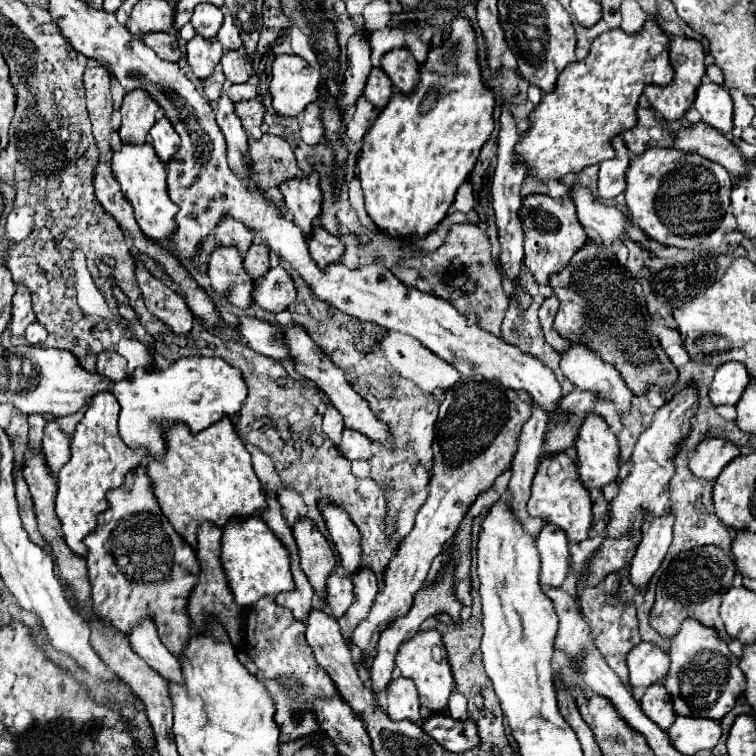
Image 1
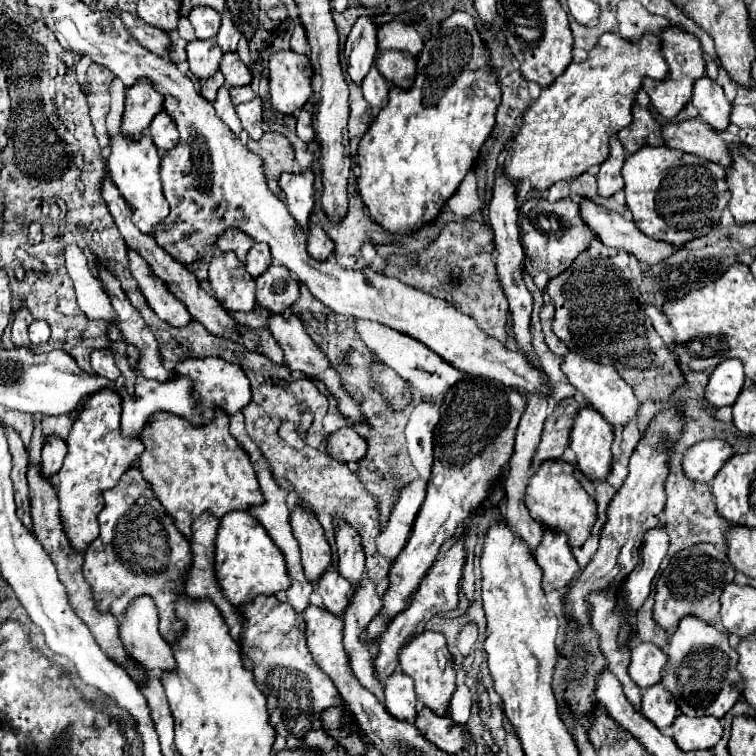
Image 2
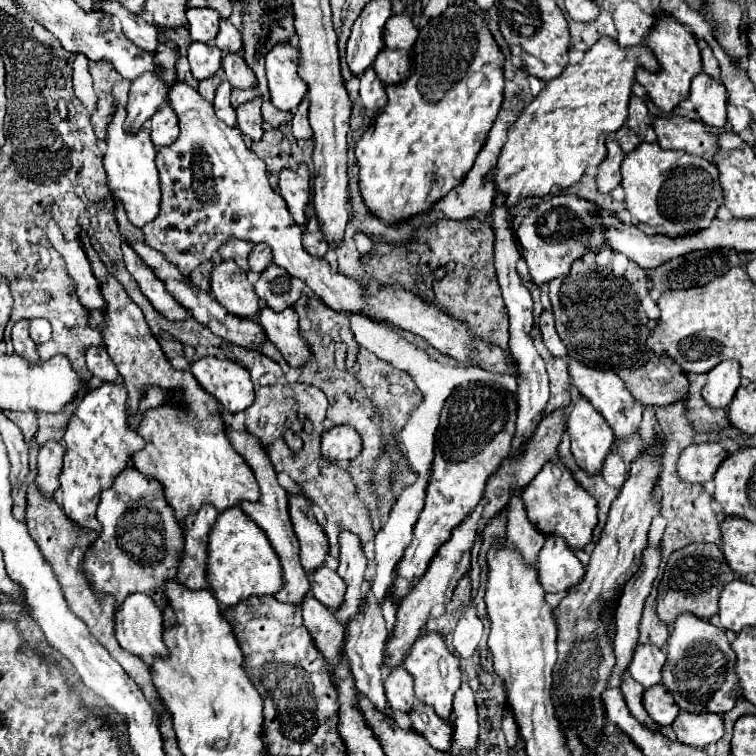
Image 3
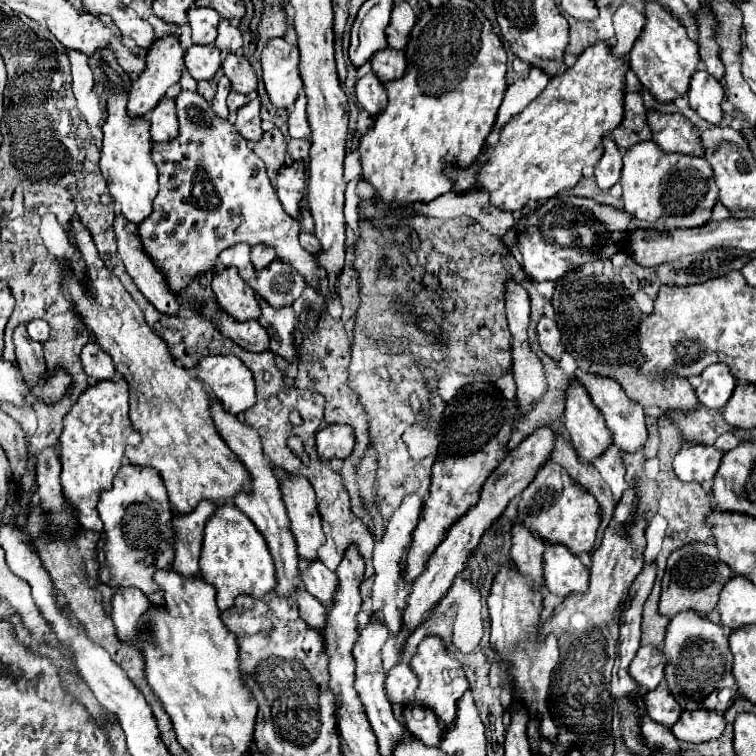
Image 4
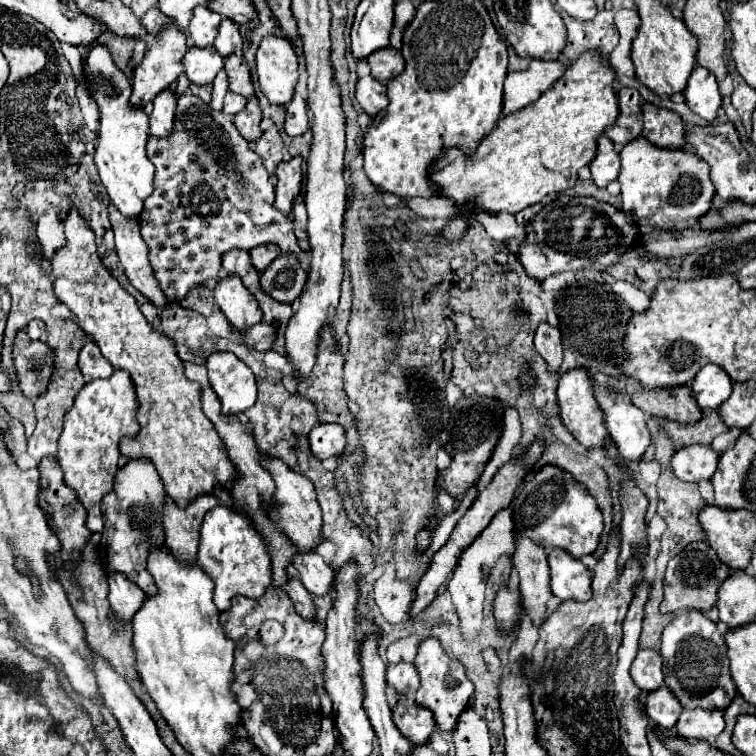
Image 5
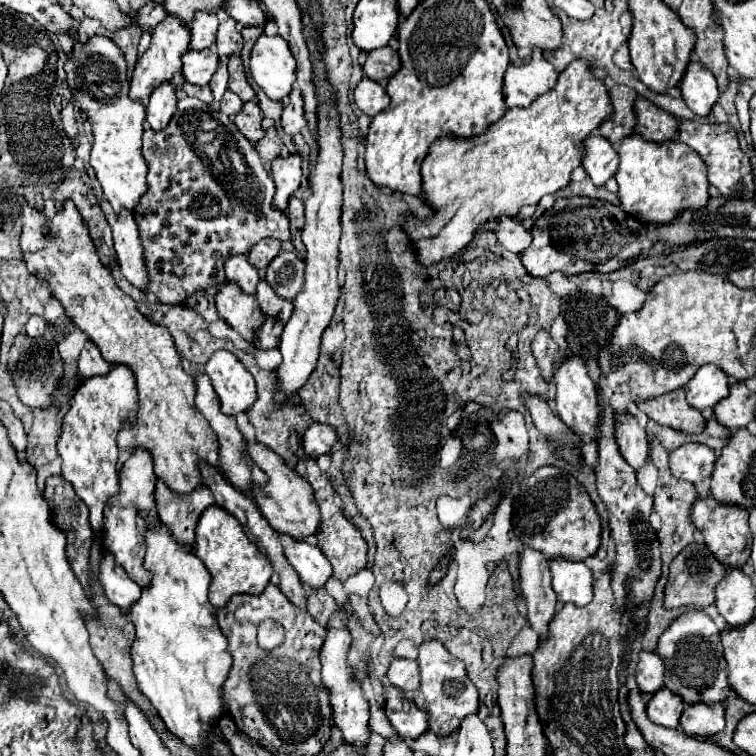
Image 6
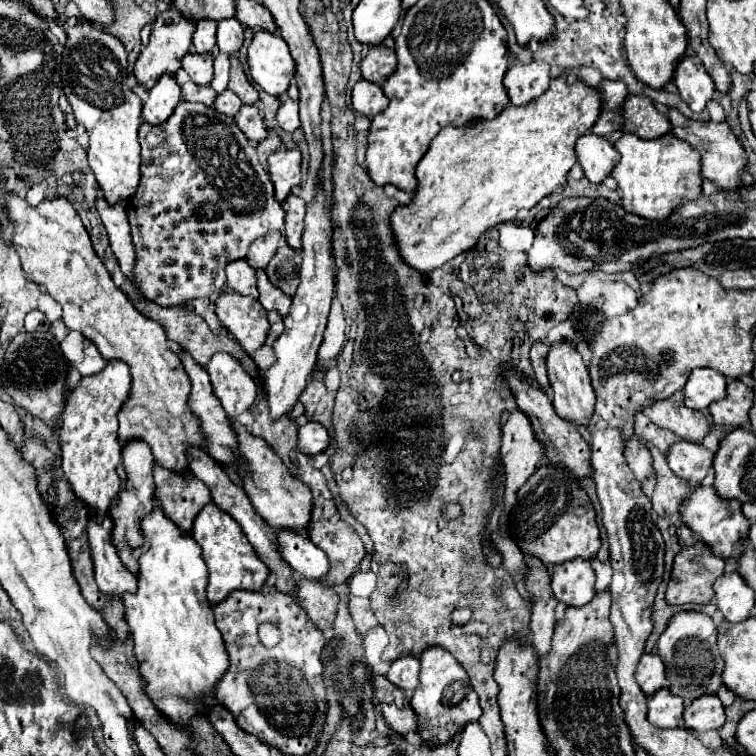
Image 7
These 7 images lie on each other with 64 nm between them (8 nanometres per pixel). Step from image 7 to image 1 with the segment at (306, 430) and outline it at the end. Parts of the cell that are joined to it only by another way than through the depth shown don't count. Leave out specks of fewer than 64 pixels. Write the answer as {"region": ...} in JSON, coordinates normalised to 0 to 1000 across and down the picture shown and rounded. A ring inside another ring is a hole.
{"region":[[[455,569],[452,574],[452,585],[447,587],[447,595],[460,606],[460,608],[487,608],[492,603],[489,598],[489,582],[471,571],[471,569]]]}

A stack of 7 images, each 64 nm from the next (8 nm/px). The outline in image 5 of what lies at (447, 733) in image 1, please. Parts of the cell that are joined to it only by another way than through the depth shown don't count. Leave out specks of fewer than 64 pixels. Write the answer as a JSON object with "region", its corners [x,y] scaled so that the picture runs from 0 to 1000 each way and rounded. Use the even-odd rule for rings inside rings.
{"region":[[[534,921],[526,923],[526,934],[521,939],[521,955],[526,966],[548,984],[566,984],[577,963],[571,942]]]}

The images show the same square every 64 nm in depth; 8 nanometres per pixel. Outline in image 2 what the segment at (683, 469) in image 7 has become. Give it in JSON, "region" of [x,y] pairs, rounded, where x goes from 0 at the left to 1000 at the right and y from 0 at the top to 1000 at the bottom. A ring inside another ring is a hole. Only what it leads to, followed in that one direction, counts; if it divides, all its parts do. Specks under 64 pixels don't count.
{"region":[[[929,582],[905,598],[905,627],[921,638],[939,638],[950,622],[971,603],[971,593],[960,582]]]}

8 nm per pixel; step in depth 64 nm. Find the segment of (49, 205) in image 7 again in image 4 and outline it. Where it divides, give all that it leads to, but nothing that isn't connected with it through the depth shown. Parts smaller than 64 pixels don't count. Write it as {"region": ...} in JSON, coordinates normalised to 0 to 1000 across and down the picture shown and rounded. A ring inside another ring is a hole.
{"region":[[[103,288],[95,291],[95,310],[114,344],[124,389],[114,386],[114,376],[108,376],[90,352],[85,352],[82,384],[93,386],[95,399],[114,434],[124,442],[127,455],[148,471],[153,492],[172,511],[172,556],[188,577],[185,590],[167,595],[172,614],[204,619],[212,627],[225,667],[235,680],[249,680],[267,661],[299,667],[307,664],[315,651],[331,653],[331,627],[288,574],[278,550],[280,529],[270,516],[270,508],[230,481],[222,458],[193,429],[185,405],[164,384],[161,373],[138,352],[116,302]]]}

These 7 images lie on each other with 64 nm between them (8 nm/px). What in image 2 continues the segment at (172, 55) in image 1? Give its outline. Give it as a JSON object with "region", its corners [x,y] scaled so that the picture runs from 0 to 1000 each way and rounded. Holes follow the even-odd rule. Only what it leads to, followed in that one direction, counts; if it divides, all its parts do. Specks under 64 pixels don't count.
{"region":[[[159,16],[161,29],[167,32],[169,42],[198,69],[206,74],[220,74],[225,69],[225,48],[222,42],[212,42],[212,37],[198,37],[198,32],[190,32],[183,21],[175,21],[169,16]]]}

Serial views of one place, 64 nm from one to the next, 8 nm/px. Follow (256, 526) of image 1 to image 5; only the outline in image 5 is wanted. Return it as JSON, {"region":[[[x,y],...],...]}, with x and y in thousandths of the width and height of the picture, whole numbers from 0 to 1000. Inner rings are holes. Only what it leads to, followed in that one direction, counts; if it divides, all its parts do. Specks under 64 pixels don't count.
{"region":[[[299,667],[280,672],[265,701],[262,749],[283,767],[283,796],[288,807],[302,807],[310,788],[323,786],[328,791],[344,791],[360,772],[360,743],[349,712],[336,701],[331,688]]]}

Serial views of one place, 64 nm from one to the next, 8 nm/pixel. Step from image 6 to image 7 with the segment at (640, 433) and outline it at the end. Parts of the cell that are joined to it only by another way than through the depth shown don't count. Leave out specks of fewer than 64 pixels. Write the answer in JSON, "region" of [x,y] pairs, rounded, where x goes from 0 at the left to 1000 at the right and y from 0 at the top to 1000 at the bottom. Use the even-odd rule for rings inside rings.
{"region":[[[836,574],[833,579],[828,579],[825,598],[828,598],[828,611],[836,619],[841,635],[852,638],[857,632],[857,627],[862,624],[862,603],[844,574]]]}

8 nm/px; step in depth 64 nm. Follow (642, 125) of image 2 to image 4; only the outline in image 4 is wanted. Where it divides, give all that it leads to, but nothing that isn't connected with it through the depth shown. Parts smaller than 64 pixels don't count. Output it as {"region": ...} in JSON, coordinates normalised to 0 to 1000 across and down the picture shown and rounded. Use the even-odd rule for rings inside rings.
{"region":[[[828,122],[825,140],[828,140],[828,153],[825,153],[823,164],[810,175],[810,183],[820,198],[831,198],[839,190],[862,183],[862,175],[854,161],[854,143],[849,138],[849,127],[839,124],[839,122]]]}

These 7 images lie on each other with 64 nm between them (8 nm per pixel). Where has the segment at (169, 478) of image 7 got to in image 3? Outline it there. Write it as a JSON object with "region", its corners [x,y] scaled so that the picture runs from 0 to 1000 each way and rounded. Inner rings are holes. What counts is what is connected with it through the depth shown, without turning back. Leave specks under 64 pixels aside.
{"region":[[[270,669],[262,680],[246,685],[243,693],[243,735],[235,751],[235,770],[251,780],[278,780],[270,741],[275,735],[275,704],[286,690],[286,672]]]}

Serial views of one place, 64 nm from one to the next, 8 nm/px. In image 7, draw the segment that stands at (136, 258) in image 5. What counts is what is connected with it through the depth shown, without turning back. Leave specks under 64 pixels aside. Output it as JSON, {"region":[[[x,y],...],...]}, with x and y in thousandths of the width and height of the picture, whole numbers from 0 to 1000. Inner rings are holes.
{"region":[[[130,262],[127,275],[140,299],[140,307],[146,312],[146,323],[148,323],[148,333],[153,336],[161,360],[172,370],[177,370],[175,354],[180,347],[180,333],[175,328],[175,310],[172,310],[172,296],[169,296],[169,283],[167,283],[164,267],[146,272],[138,262]]]}

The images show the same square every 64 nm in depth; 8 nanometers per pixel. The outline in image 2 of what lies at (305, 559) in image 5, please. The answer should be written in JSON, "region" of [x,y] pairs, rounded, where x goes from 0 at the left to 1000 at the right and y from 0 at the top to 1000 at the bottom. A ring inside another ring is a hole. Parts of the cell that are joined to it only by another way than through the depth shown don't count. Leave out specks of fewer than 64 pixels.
{"region":[[[434,754],[415,778],[429,791],[429,802],[434,810],[450,815],[455,804],[460,804],[466,775],[444,754]]]}

